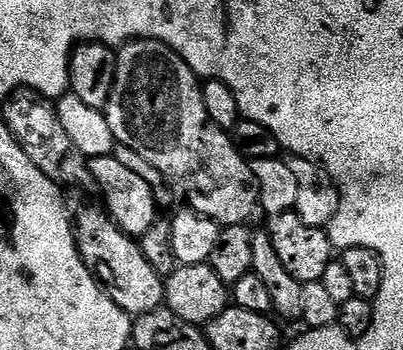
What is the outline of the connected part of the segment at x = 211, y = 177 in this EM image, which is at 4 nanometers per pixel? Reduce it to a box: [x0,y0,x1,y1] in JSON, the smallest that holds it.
[104,39,259,227]

